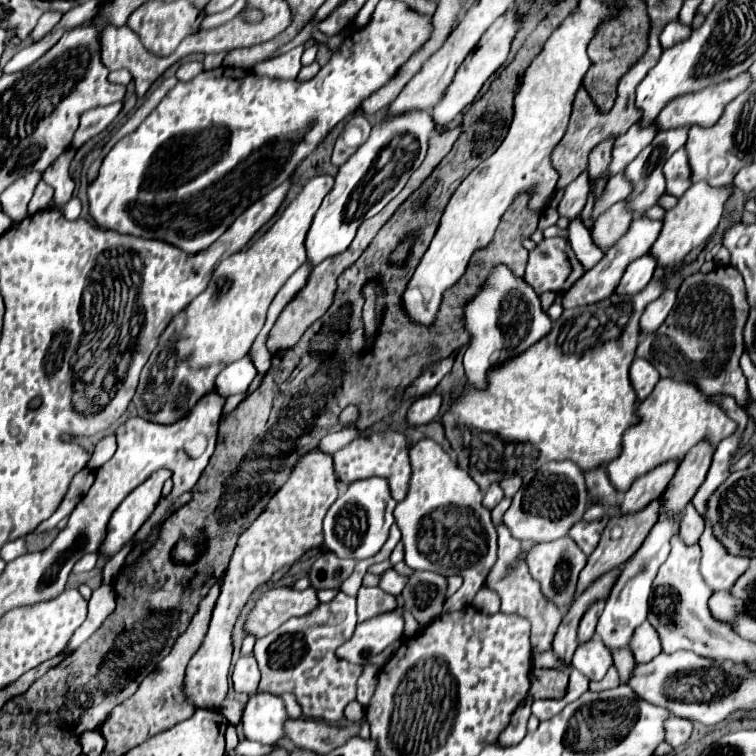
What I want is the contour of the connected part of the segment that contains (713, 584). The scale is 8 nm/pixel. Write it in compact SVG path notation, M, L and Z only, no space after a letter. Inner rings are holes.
M710 524L706 526L704 534L700 536L700 548L702 548L702 562L700 562L700 574L704 582L714 590L730 590L736 580L746 572L750 566L750 560L736 558L718 544L718 540L712 534Z

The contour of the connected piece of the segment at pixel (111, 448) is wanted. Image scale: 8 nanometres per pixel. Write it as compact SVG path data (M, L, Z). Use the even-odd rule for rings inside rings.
M110 434L110 436L104 436L104 438L96 444L96 448L94 448L94 452L92 452L86 468L88 468L88 470L98 470L104 462L108 462L108 460L114 456L114 452L116 452L116 438L114 438L112 434Z

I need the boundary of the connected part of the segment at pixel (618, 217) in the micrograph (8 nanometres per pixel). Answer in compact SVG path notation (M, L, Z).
M622 202L614 204L608 212L604 212L592 228L592 242L598 248L610 248L616 240L620 240L620 236L626 232L626 228L630 226L630 216L626 216L626 212L622 212Z

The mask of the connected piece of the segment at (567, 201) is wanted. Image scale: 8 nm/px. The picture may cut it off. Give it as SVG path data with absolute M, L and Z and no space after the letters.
M584 170L576 180L572 180L564 188L564 194L558 202L558 214L566 216L570 220L576 218L586 204L586 196L588 196L588 172Z

